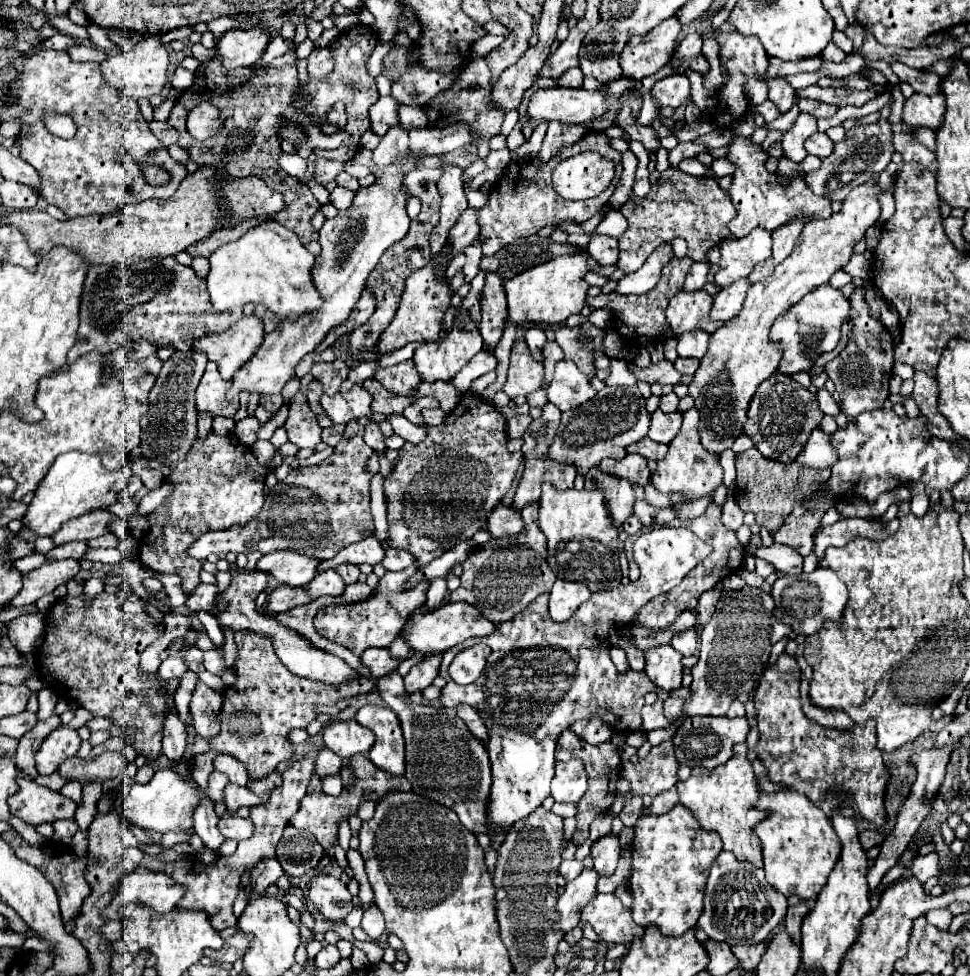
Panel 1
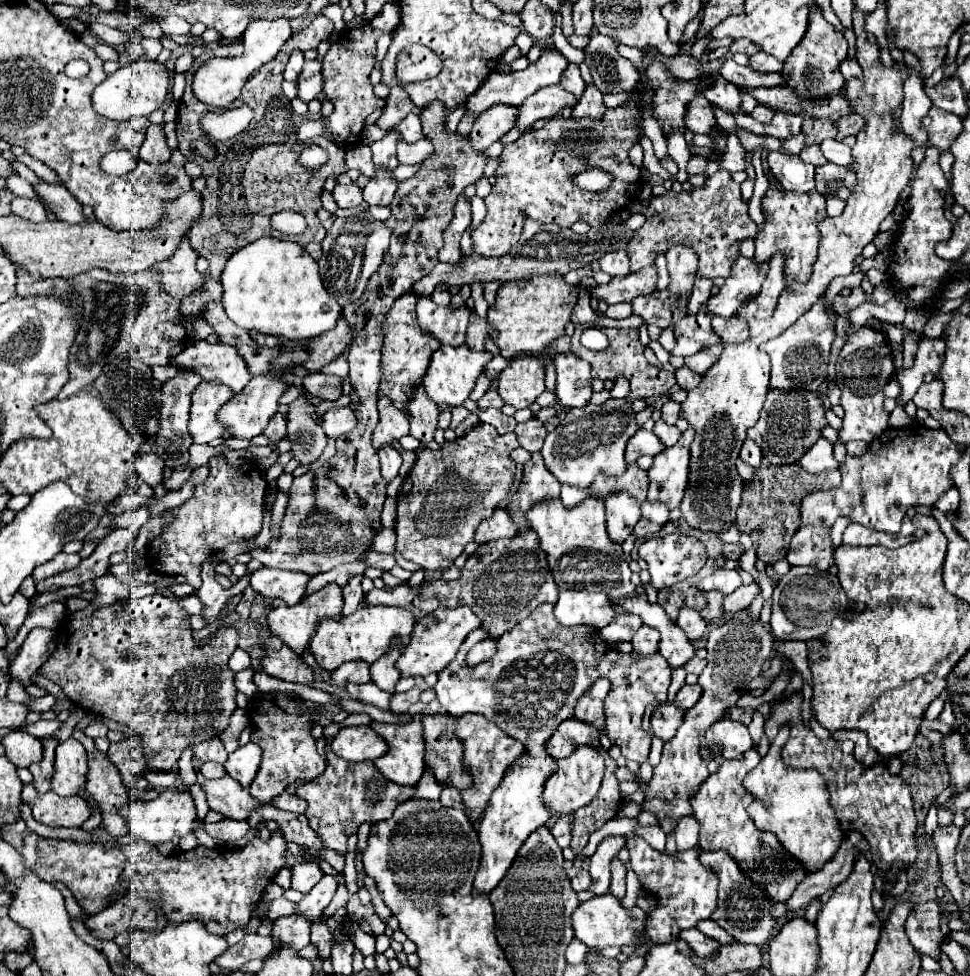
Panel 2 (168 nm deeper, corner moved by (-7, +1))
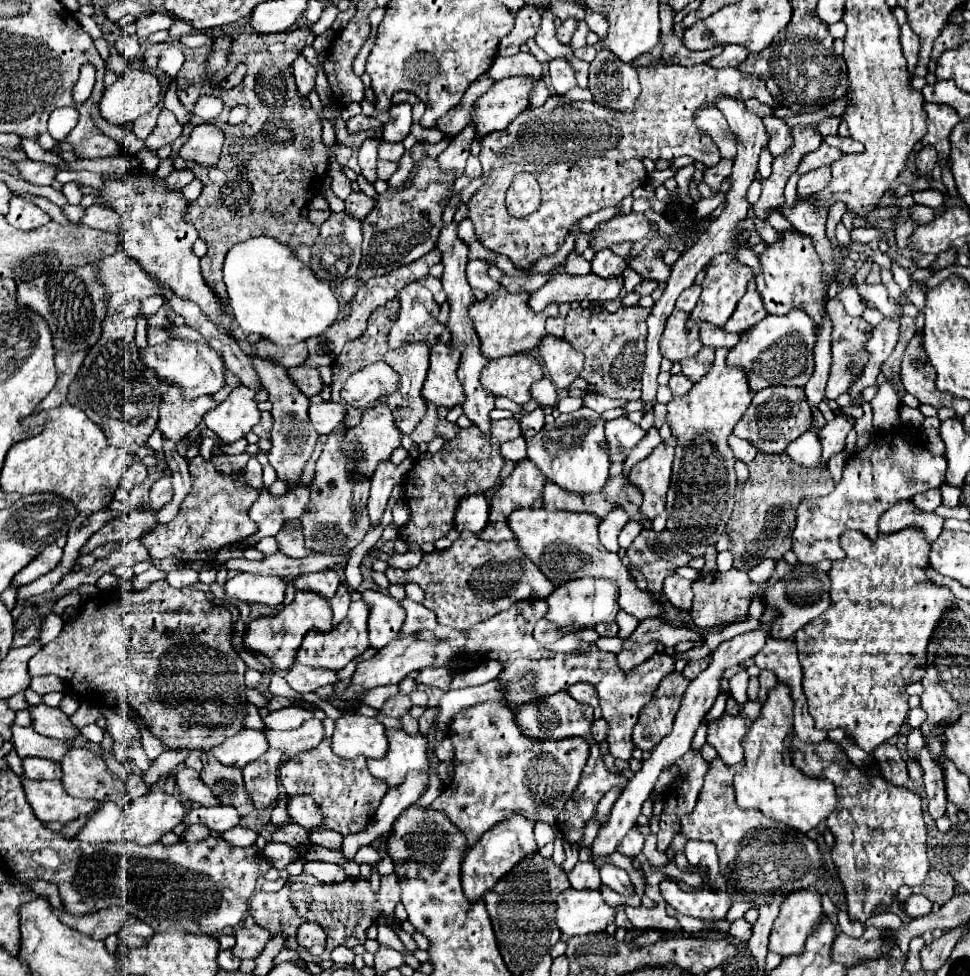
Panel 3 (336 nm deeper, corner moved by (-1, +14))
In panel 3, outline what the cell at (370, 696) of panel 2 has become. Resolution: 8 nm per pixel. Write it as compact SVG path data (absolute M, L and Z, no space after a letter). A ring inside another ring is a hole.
M384 686L384 688L374 688L364 694L364 704L368 706L374 706L374 708L382 708L384 702L390 698L390 696L396 696L400 692L398 686Z

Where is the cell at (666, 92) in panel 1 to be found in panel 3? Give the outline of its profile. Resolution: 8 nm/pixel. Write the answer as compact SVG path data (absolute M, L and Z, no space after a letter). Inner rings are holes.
M706 104L706 106L698 108L696 124L702 132L706 132L708 136L714 138L716 146L720 148L722 158L734 158L736 156L734 132L730 132L726 118L722 116L722 112L718 112L718 108L714 108L714 104Z

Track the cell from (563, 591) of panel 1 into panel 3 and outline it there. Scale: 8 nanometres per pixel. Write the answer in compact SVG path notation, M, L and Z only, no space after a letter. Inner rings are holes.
M578 578L578 580L570 580L562 586L558 586L548 598L548 614L546 620L550 620L552 624L556 624L558 628L564 628L572 622L582 624L586 628L598 624L598 622L606 622L606 620L616 620L616 614L620 610L618 606L618 588L612 580L606 578Z

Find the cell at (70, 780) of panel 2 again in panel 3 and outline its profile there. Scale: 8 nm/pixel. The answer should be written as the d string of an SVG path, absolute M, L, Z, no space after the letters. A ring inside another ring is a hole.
M74 748L62 760L62 784L74 798L86 798L96 802L114 802L118 808L130 804L130 796L124 782L108 770L106 762L84 748Z

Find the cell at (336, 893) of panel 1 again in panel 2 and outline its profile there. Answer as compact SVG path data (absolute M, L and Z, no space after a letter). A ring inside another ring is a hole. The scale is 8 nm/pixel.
M300 863L292 867L292 889L300 893L310 893L310 889L320 883L320 877L324 877L318 863Z

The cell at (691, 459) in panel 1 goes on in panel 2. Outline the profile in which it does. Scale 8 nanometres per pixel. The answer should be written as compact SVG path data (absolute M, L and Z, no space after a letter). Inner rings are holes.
M688 427L678 443L672 449L664 449L654 457L652 467L648 469L650 487L648 499L662 501L668 509L680 505L684 489L688 483L688 465L690 465L690 443L694 439L694 429Z

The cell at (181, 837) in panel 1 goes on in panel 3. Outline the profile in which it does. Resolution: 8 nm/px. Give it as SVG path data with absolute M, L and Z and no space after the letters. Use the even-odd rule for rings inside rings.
M200 806L188 814L188 820L190 820L190 824L204 824L212 832L222 834L222 832L238 826L240 816L234 806L212 806L212 808Z

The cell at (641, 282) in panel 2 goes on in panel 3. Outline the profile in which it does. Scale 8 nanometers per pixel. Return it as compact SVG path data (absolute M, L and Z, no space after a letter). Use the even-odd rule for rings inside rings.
M556 274L540 290L530 294L530 308L542 312L548 304L574 302L574 300L608 300L616 298L622 290L622 278L600 278L596 274L570 276Z

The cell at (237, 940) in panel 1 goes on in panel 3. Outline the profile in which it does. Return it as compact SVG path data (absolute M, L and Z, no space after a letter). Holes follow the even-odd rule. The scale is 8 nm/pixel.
M238 926L236 932L236 946L232 948L234 956L244 960L244 958L250 958L254 960L258 956L258 952L262 952L262 948L266 946L266 940L270 940L270 932L262 926Z

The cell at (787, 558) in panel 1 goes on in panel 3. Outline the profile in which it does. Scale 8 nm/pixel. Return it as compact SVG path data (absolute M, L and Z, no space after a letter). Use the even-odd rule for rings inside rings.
M914 432L908 436L904 434L878 434L864 450L860 450L854 458L850 458L844 466L844 476L834 488L832 494L824 498L812 498L812 500L802 500L798 506L798 524L796 530L792 532L792 550L796 552L800 564L816 564L820 560L842 560L844 550L840 548L840 536L846 530L860 530L864 536L870 540L876 540L878 536L878 520L880 516L894 506L900 500L910 500L918 492L926 492L930 488L938 488L944 482L944 472L946 472L946 458L944 456L932 456L926 450L924 440L920 440Z

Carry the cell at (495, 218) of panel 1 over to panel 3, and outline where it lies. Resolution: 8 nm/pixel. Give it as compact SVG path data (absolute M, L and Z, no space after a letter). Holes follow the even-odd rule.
M656 62L648 68L638 70L638 76L642 82L642 96L636 102L636 110L630 114L606 110L592 102L566 102L554 94L542 106L526 108L526 112L522 112L502 132L492 132L482 138L478 158L482 162L484 184L480 186L480 190L474 192L474 196L468 202L468 218L474 222L474 230L488 250L510 258L512 264L518 268L530 268L540 258L554 256L558 252L558 248L564 244L568 228L578 218L608 206L616 206L622 198L630 196L636 186L644 186L646 184L646 168L642 164L644 158L672 160L680 156L692 156L696 162L702 162L704 166L718 164L722 156L714 140L710 140L708 134L698 132L698 128L694 128L694 112L702 104L714 104L716 96L738 96L740 100L756 98L760 102L770 104L772 108L778 108L778 100L770 96L770 92L764 88L766 84L758 80L758 76L738 72L736 68L714 70L706 64L696 64L686 68L686 66L666 66L662 62ZM518 172L534 174L542 190L542 202L538 210L528 214L524 220L510 216L504 204L504 194Z

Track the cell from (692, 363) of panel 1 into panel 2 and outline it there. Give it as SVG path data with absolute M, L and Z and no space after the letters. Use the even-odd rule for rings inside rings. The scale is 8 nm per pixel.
M684 365L684 367L676 369L676 381L678 381L678 385L680 385L682 389L692 389L692 387L696 387L696 385L702 381L702 375L694 373L692 369L688 369L688 367Z

